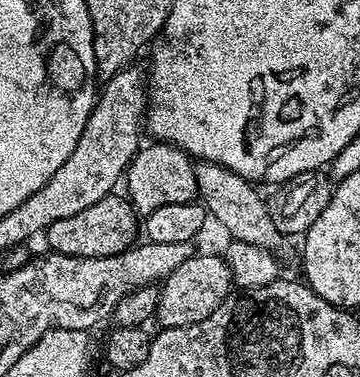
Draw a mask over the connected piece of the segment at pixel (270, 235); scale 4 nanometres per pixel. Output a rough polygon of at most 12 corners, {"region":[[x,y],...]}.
{"region":[[194,169],[201,202],[233,240],[282,255],[289,238],[251,180]]}

